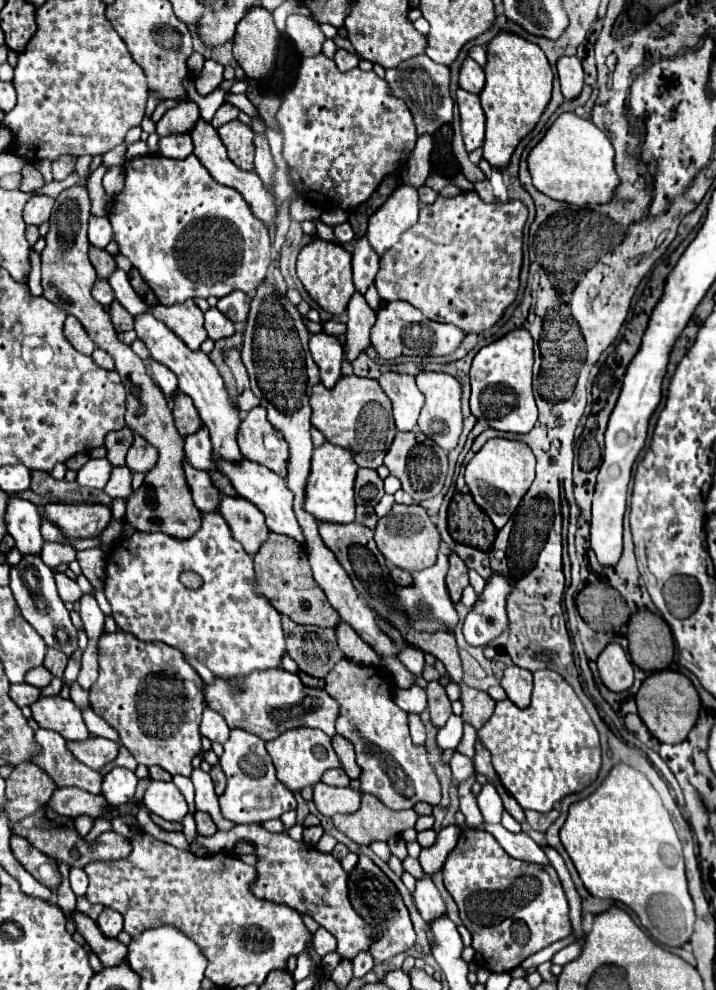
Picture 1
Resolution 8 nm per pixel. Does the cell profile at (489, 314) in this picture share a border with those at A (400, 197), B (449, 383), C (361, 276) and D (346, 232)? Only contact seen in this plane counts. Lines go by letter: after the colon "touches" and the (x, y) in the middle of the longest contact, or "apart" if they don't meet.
A: touches (404, 232)
B: apart
C: touches (378, 269)
D: apart

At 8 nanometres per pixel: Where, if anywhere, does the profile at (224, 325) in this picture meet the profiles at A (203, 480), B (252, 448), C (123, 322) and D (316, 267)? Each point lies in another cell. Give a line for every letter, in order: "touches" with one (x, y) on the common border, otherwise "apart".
A: apart
B: apart
C: apart
D: apart

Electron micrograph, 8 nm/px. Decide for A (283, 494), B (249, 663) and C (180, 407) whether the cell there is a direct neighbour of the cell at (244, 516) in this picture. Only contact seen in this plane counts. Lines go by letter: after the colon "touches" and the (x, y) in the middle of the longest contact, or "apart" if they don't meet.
A: touches (258, 509)
B: touches (233, 536)
C: apart

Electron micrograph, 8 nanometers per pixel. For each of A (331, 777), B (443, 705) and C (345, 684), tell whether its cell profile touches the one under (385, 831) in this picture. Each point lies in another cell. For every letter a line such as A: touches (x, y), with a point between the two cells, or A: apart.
A: apart
B: apart
C: touches (384, 804)

